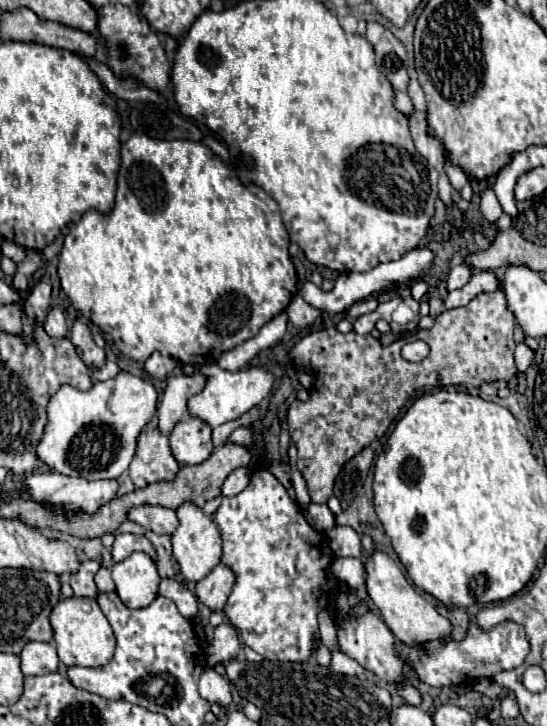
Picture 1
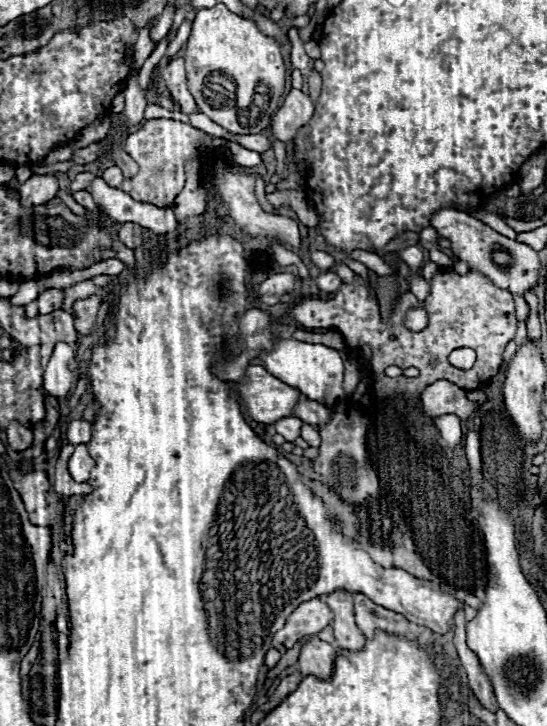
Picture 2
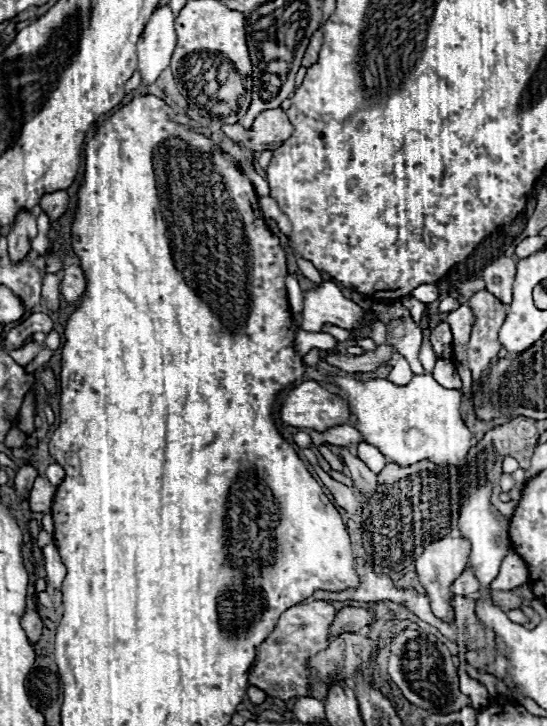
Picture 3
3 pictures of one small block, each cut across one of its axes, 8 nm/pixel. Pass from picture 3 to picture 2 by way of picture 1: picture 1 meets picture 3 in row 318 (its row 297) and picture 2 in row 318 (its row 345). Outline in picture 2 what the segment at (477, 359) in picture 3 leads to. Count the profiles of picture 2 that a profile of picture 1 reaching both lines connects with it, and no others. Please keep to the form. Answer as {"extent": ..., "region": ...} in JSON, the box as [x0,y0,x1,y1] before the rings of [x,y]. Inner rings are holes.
{"extent":[292,270,516,404],"region":[[[438,270],[430,282],[430,296],[426,302],[418,302],[414,294],[402,294],[392,308],[390,320],[380,318],[380,308],[374,298],[368,296],[368,288],[362,278],[354,280],[354,284],[342,284],[340,292],[330,300],[302,300],[292,308],[292,316],[302,322],[304,326],[316,328],[330,328],[344,336],[346,348],[360,352],[362,346],[370,346],[372,360],[366,364],[372,370],[372,394],[374,402],[384,400],[386,396],[404,396],[416,404],[420,400],[420,392],[436,382],[436,380],[450,380],[462,390],[476,390],[482,388],[500,368],[502,352],[506,344],[514,338],[516,332],[516,314],[514,314],[514,300],[512,294],[500,288],[494,288],[484,276],[478,272],[468,272],[466,276],[458,276],[452,270]],[[422,306],[430,318],[424,330],[412,332],[404,326],[406,308]],[[390,334],[396,334],[396,340],[390,340]],[[456,348],[472,348],[478,354],[476,364],[470,370],[458,370],[448,362],[448,354]],[[398,366],[398,368],[418,368],[418,378],[386,378],[384,368]]]}

